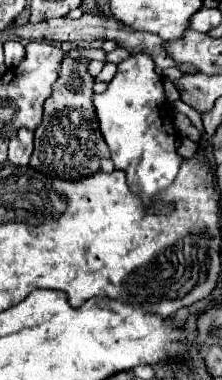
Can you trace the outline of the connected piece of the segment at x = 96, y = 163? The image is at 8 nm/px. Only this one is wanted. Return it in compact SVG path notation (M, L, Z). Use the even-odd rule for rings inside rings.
M65 55L61 59L57 83L53 83L53 95L43 105L43 121L35 131L35 151L29 165L47 177L85 179L101 171L101 159L111 157L109 147L97 129L97 113L93 111L95 77L87 67L89 59Z

